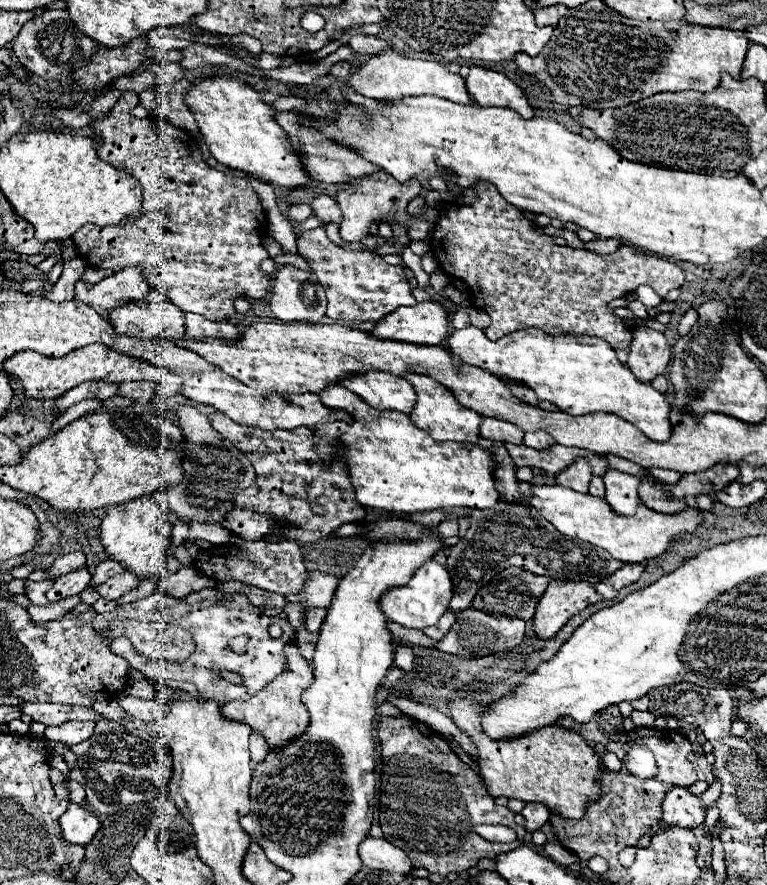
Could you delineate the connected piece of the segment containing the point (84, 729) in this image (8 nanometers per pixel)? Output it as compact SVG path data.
M65 721L57 727L47 727L45 737L47 741L63 741L67 745L81 743L93 735L93 721Z

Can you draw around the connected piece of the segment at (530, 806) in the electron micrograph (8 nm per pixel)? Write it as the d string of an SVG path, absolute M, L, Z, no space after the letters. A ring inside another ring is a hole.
M527 803L525 809L521 811L521 815L525 817L525 829L529 833L541 829L549 821L549 811L543 805L537 805L537 803Z

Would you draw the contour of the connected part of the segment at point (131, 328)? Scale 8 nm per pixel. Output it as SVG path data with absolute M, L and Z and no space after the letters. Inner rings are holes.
M171 301L125 303L109 313L111 323L123 335L135 339L181 339L185 335L185 315Z

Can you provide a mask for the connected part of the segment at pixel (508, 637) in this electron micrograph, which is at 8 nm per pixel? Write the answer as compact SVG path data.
M471 607L471 609L457 613L455 625L449 629L449 633L439 643L435 643L435 649L463 657L463 659L473 659L473 657L485 657L485 655L509 651L509 649L517 647L523 641L523 637L525 637L525 621L521 621L521 619L497 619L497 617L485 615L485 613Z

